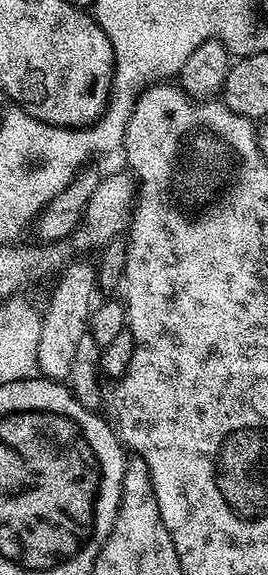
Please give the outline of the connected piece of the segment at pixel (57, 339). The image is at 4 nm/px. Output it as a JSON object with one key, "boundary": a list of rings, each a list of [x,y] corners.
{"boundary":[[[85,262],[71,263],[61,274],[49,300],[49,304],[43,312],[41,328],[41,339],[38,342],[37,358],[38,371],[50,380],[64,381],[69,374],[69,367],[72,366],[74,351],[81,342],[81,338],[87,334],[87,323],[91,319],[93,307],[98,303],[99,297],[98,271],[96,267]]]}

